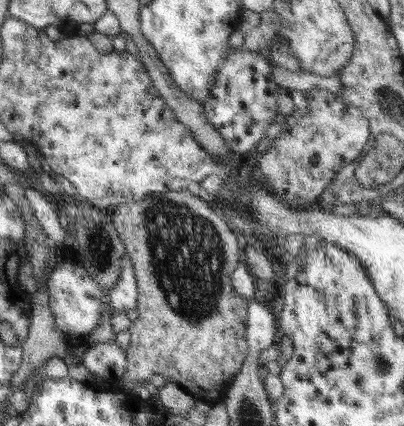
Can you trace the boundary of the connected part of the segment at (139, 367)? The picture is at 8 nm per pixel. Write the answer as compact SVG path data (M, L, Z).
M193 189L147 194L139 202L123 202L123 204L119 204L117 207L111 209L110 215L118 237L121 239L123 245L125 245L125 252L131 257L138 288L137 320L132 322L132 325L128 329L130 332L130 345L125 350L127 368L120 379L123 390L133 390L136 384L141 385L142 381L149 382L149 378L153 374L161 374L170 383L180 385L194 400L200 400L211 406L217 402L221 402L225 396L225 391L236 378L238 372L241 371L241 367L243 367L243 363L249 354L245 338L245 328L247 328L245 322L247 322L249 300L241 297L233 289L233 285L231 285L231 274L239 266L239 256L244 240L225 221L220 212L212 209L207 202L199 198Z

